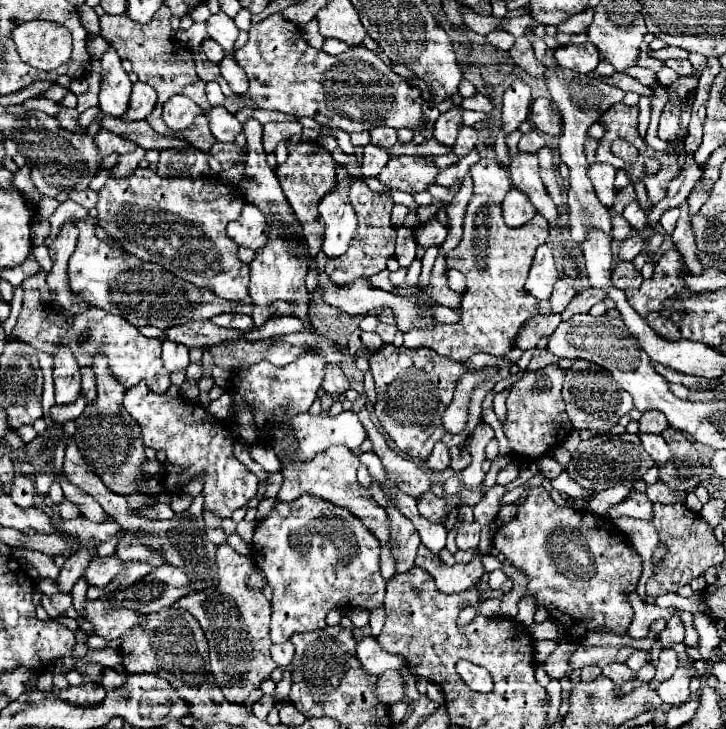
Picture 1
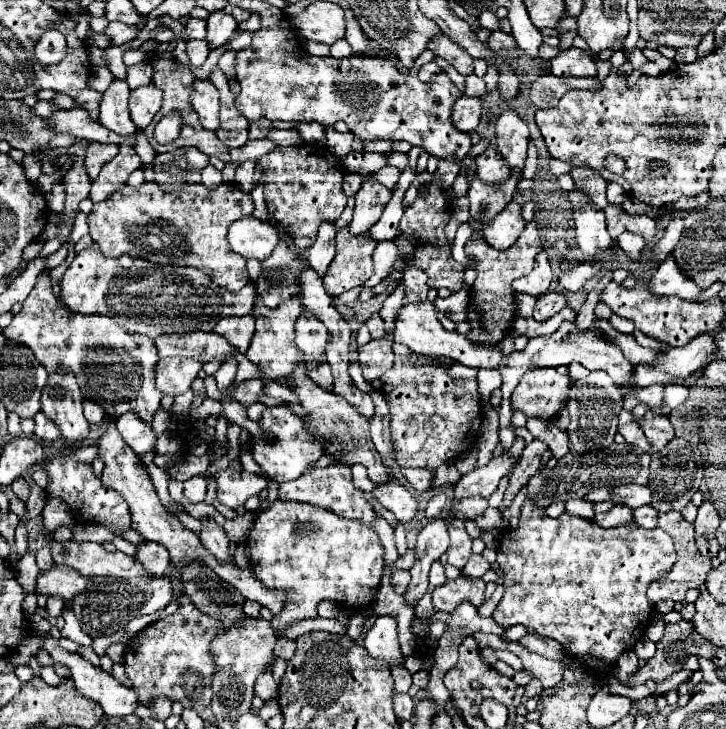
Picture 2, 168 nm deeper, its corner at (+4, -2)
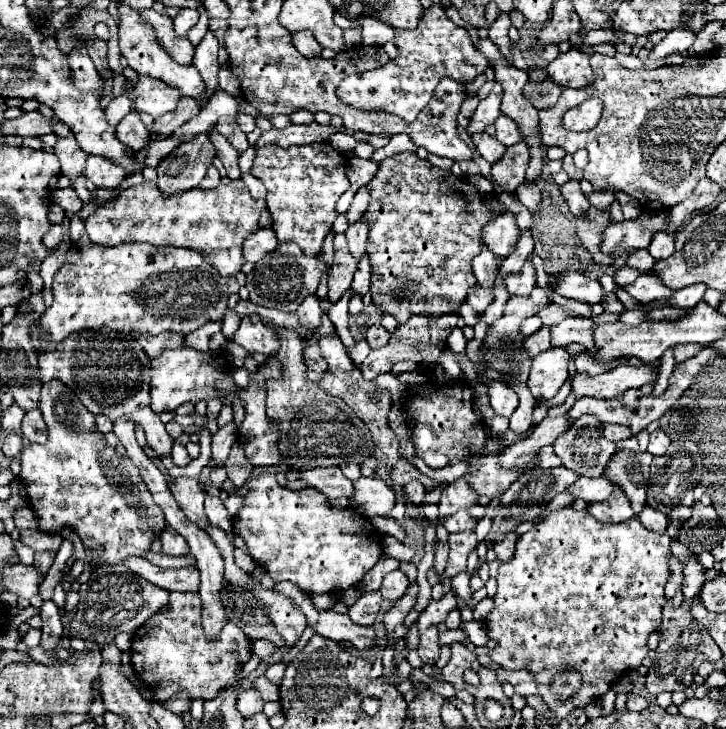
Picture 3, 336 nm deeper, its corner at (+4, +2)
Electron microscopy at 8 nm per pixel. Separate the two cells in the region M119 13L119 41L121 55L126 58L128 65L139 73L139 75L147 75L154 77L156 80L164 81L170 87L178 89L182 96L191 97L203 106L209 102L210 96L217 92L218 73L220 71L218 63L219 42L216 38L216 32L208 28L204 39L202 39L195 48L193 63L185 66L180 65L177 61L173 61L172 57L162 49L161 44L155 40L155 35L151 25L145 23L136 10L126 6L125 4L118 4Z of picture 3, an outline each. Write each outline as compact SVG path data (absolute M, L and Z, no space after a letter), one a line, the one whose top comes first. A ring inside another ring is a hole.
M118 4L119 13L119 41L121 55L126 58L128 65L139 73L139 75L147 75L154 77L156 80L164 81L170 87L178 89L182 96L191 97L203 106L206 102L209 102L210 94L200 76L198 69L194 65L180 65L177 61L173 61L172 57L166 53L165 49L162 49L161 44L158 44L155 40L155 35L151 28L151 25L145 23L136 10L126 6L125 4Z
M210 28L203 38L195 48L191 65L198 69L208 92L213 95L219 88L218 73L221 69L218 65L219 42L216 38L216 32Z

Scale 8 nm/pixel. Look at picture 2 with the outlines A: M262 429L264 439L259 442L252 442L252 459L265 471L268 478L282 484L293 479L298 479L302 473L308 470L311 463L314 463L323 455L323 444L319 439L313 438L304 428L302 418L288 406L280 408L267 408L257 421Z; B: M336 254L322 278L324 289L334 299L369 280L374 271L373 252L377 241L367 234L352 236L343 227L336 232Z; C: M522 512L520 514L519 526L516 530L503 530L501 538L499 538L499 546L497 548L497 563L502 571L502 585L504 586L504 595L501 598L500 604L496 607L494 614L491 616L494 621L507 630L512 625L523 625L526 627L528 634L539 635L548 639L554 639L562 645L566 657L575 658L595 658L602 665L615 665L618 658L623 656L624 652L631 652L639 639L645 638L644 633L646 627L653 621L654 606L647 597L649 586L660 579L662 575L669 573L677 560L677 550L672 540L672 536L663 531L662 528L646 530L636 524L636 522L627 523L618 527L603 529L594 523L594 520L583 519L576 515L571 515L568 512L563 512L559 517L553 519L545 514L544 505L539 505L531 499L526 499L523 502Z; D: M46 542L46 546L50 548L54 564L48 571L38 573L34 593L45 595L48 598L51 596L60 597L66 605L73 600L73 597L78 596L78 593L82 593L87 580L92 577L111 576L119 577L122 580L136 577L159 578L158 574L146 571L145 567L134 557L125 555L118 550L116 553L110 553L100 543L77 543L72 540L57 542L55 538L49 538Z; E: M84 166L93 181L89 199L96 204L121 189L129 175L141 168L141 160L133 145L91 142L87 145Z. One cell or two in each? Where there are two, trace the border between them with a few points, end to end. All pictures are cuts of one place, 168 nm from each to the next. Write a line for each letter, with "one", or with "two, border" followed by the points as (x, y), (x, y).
A: one
B: one
C: one
D: two, border (54, 564), (65, 564), (87, 579)
E: two, border (119, 145), (117, 154), (99, 172), (93, 182)

